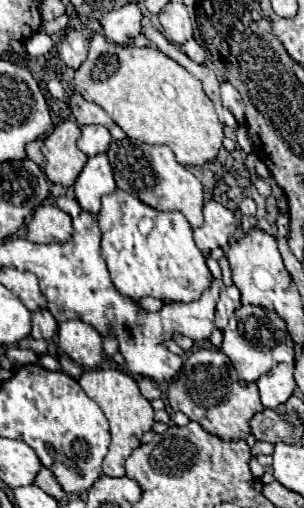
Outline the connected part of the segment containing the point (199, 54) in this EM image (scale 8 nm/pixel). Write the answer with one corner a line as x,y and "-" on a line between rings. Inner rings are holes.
188,40
188,42
182,46
182,52
184,52
190,60
194,60
196,64
204,64
204,62
206,62
206,50
204,50
202,46
198,46
196,40

